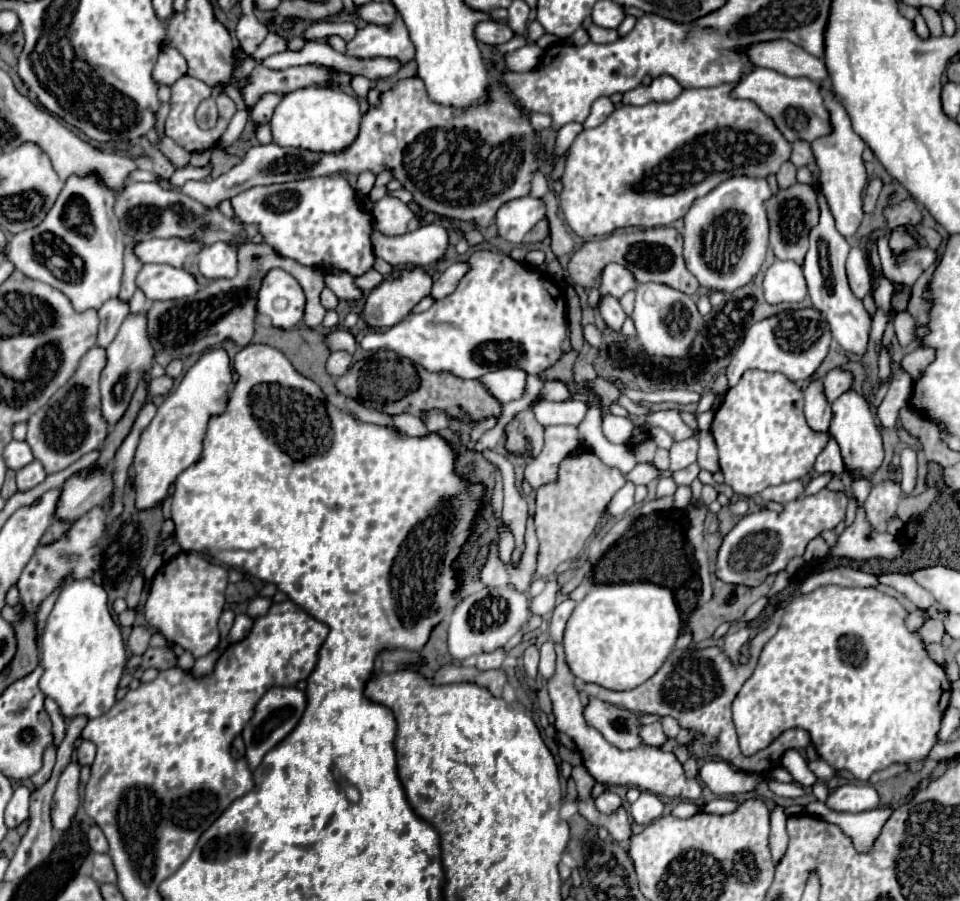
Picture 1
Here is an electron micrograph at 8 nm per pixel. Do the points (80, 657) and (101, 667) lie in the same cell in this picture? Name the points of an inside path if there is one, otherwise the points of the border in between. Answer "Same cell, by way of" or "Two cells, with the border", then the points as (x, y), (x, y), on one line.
Same cell, by way of (88, 667)

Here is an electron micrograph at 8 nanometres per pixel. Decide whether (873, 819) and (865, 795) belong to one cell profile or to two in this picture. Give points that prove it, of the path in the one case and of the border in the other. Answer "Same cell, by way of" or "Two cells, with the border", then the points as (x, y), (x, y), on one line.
Two cells, with the border (825, 802), (830, 810), (841, 813), (865, 812), (873, 810), (880, 805)

